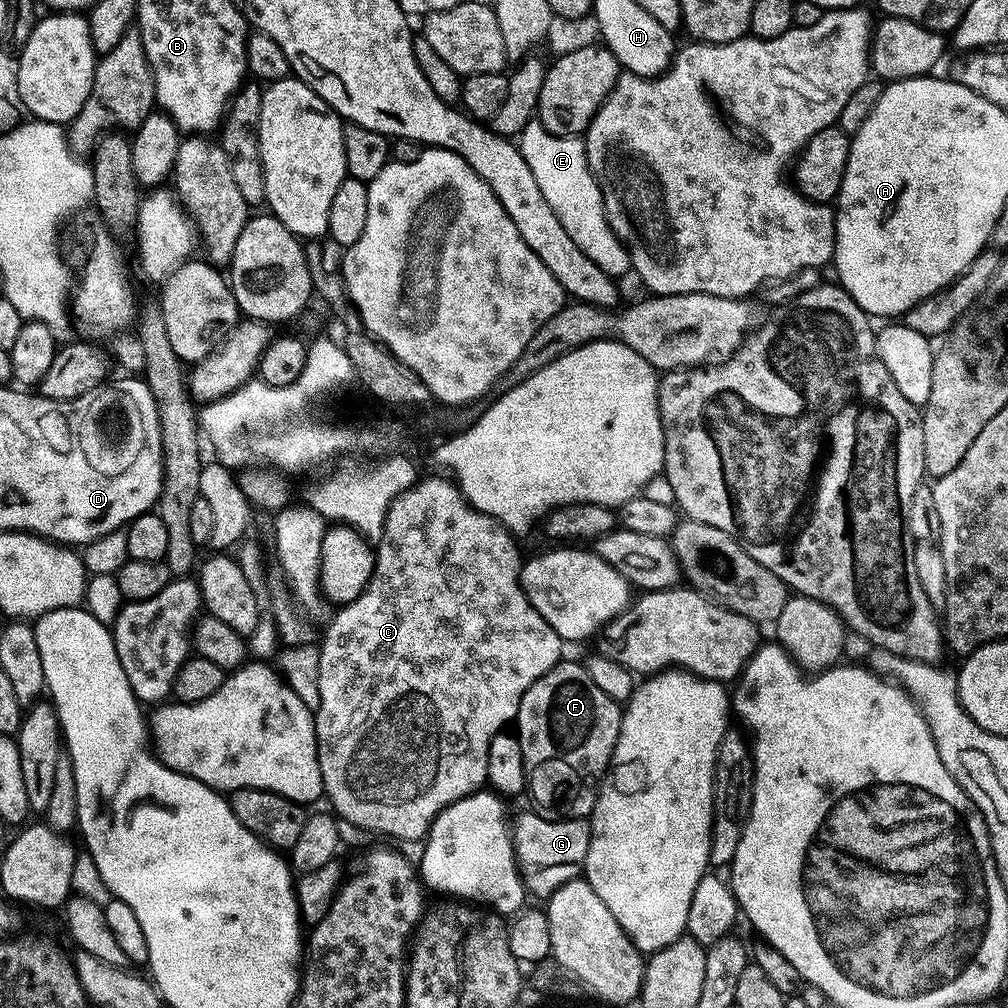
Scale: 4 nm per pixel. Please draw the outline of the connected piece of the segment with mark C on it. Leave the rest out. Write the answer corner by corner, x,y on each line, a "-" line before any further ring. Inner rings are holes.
447,475
428,476
417,479
410,490
398,494
386,514
384,529
374,548
376,565
372,567
372,577
358,598
349,604
337,607
336,617
324,628
319,641
321,662
318,674
318,692
321,705
314,713
316,721
316,753
322,770
324,796
336,809
335,815
349,820
353,829
365,828
368,832
381,832
384,836
393,836
396,840
423,841
428,834
432,820
446,806
477,791
487,781
486,758
490,742
498,733
505,731
515,721
522,694
542,674
546,674
554,665
561,663
560,635
534,610
526,598
520,584
522,555
517,537
508,527
499,524
492,516
482,514
469,504
460,489
-
356,760
369,764
369,768
360,768
-
420,767
425,768
424,784
420,784

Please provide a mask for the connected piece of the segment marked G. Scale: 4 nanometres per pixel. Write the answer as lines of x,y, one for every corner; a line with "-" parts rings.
539,811
524,812
515,817
512,845
516,851
516,864
529,893
541,898
553,896
566,882
577,879
584,871
586,854
590,850
592,825
587,819
550,820

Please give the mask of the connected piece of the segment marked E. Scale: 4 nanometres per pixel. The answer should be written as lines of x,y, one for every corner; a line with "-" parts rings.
533,118
518,137
520,153
526,158
526,166
534,174
538,187
542,189
542,198
550,202
550,210
558,214
562,230
574,238
574,246
590,258
607,276
621,278
629,275
632,259
627,248
608,225
602,202
602,190
594,178
586,158
586,146
580,136
559,136
550,134
539,119

